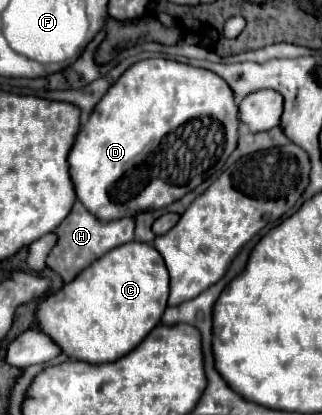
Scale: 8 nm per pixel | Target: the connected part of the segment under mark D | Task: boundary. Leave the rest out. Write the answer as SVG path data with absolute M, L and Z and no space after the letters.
M144 59L124 71L80 129L68 157L76 195L100 221L164 209L194 191L208 175L212 177L222 171L226 159L238 145L238 127L240 119L234 93L220 75L172 59Z

